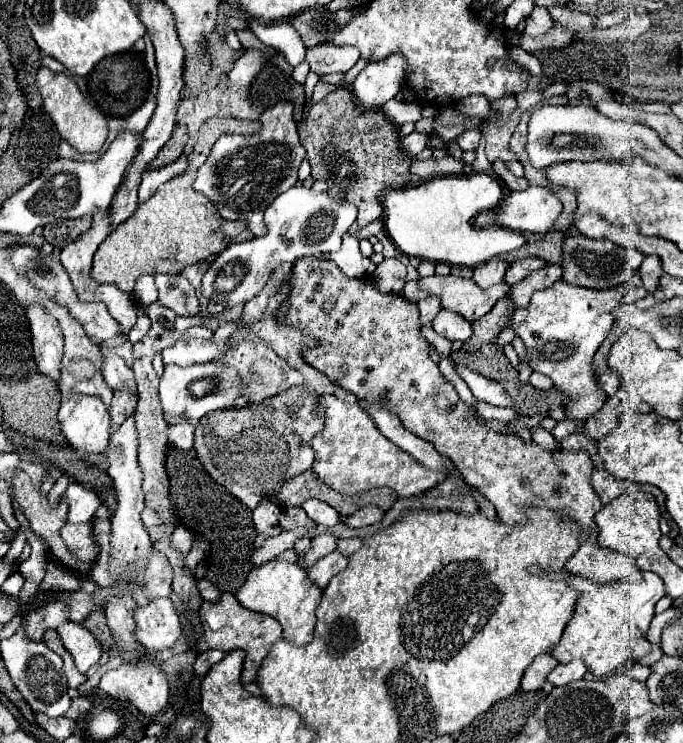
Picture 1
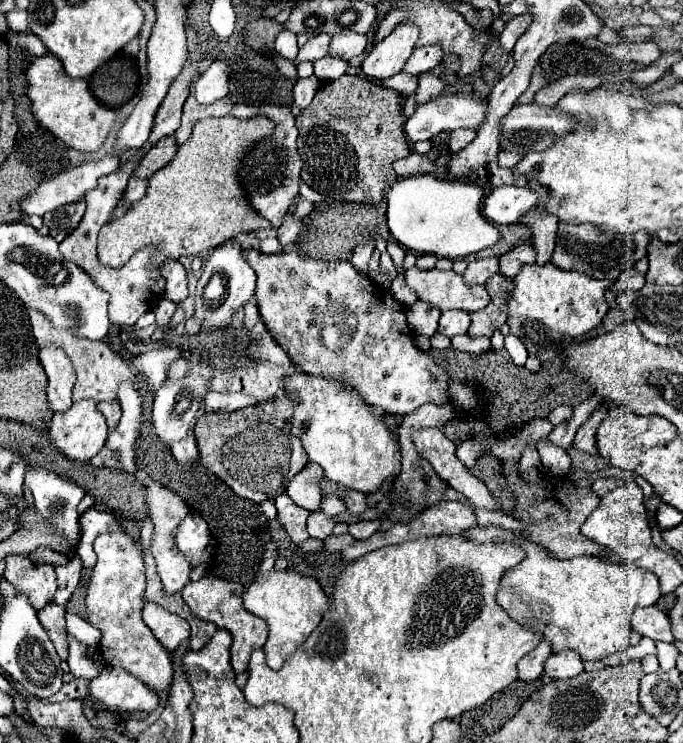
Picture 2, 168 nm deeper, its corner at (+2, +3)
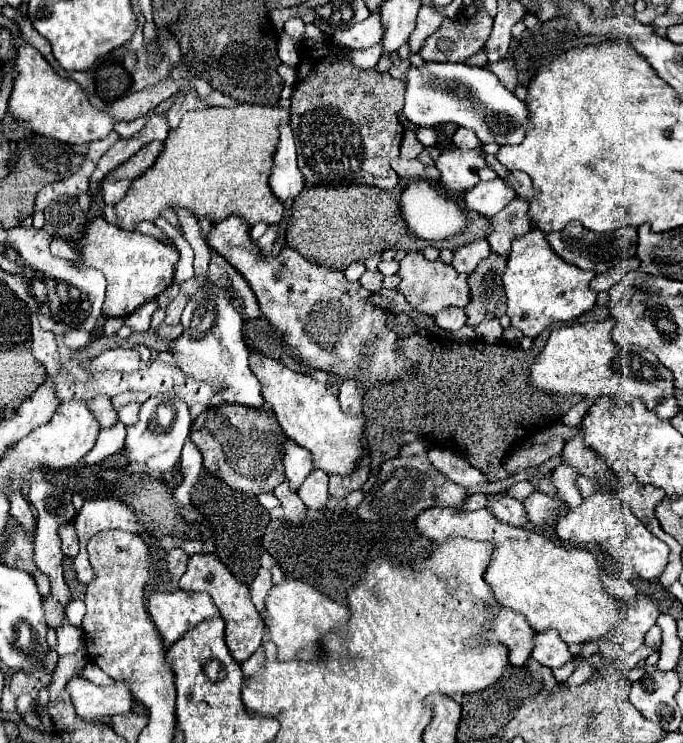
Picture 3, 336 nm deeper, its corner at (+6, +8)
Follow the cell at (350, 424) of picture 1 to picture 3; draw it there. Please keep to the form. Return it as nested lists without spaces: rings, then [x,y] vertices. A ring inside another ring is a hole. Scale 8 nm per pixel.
[[[251,351],[249,363],[251,363],[251,371],[255,373],[255,377],[263,387],[263,399],[275,411],[277,421],[285,431],[285,435],[293,439],[297,445],[311,451],[317,469],[323,469],[329,475],[331,473],[349,475],[367,449],[365,417],[351,417],[343,413],[337,395],[327,393],[327,385],[317,383],[309,375],[291,371],[287,365],[275,359]]]

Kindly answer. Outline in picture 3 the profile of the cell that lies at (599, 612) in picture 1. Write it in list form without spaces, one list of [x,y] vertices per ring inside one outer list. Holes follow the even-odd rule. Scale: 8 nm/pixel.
[[[431,507],[429,511],[421,511],[421,515],[417,515],[415,527],[423,537],[431,539],[437,545],[449,537],[463,537],[473,541],[493,543],[495,549],[491,555],[491,563],[485,569],[485,583],[491,587],[495,599],[501,605],[523,613],[527,623],[535,631],[555,629],[565,643],[587,643],[587,641],[593,641],[593,639],[609,633],[621,619],[621,609],[619,609],[615,597],[605,591],[605,587],[599,579],[603,565],[597,561],[597,557],[591,551],[565,549],[561,545],[555,545],[551,539],[547,539],[545,535],[541,535],[537,531],[505,525],[489,509],[477,509],[477,511],[469,513],[469,511],[463,511],[457,507]]]

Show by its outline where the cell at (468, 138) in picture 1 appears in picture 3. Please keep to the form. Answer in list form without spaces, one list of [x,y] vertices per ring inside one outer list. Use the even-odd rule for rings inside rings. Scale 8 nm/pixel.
[[[457,129],[457,133],[453,135],[453,143],[459,147],[459,149],[475,149],[475,147],[481,147],[481,141],[477,139],[475,131],[471,129]]]

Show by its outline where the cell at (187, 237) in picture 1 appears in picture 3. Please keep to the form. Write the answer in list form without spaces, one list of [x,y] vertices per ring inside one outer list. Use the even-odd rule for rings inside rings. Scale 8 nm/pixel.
[[[237,105],[237,107],[203,107],[195,111],[187,111],[179,123],[177,129],[169,131],[167,139],[163,141],[163,151],[141,175],[141,179],[135,179],[127,191],[127,195],[121,199],[121,203],[115,205],[119,225],[127,231],[133,229],[139,221],[155,221],[163,207],[181,205],[189,209],[195,217],[207,217],[211,223],[217,223],[221,219],[227,219],[229,215],[241,215],[247,225],[255,225],[259,221],[265,223],[279,223],[283,217],[283,203],[275,199],[271,187],[269,187],[269,171],[273,167],[273,153],[277,149],[279,139],[279,125],[289,123],[289,111],[283,107],[261,107],[261,105]]]

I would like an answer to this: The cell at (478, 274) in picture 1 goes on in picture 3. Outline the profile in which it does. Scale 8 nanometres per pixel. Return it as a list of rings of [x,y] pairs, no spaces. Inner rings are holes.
[[[475,239],[473,243],[465,245],[465,247],[459,247],[455,251],[455,257],[453,257],[453,267],[459,271],[459,273],[473,273],[473,269],[477,267],[479,261],[483,261],[487,255],[489,255],[491,247],[487,243],[487,239]]]

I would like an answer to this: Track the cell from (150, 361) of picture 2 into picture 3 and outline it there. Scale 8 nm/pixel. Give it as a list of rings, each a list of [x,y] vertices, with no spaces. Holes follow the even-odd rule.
[[[109,349],[101,355],[93,357],[87,365],[89,373],[105,373],[105,371],[137,371],[141,365],[139,353],[135,349]]]

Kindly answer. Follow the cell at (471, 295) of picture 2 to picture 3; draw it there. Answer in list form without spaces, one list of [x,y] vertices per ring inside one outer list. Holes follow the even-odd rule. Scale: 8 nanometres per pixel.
[[[407,253],[399,263],[397,277],[401,279],[399,291],[411,303],[411,307],[427,315],[435,315],[437,311],[447,309],[447,307],[465,307],[471,299],[467,275],[457,273],[453,265],[447,265],[441,259],[429,261],[423,257],[423,253]]]

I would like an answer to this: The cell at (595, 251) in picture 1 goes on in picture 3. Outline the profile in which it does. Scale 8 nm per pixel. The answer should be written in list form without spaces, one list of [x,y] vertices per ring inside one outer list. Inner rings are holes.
[[[569,223],[563,231],[555,231],[547,235],[549,245],[553,247],[553,251],[567,263],[579,267],[579,269],[591,269],[595,273],[603,273],[609,267],[613,267],[615,263],[633,257],[635,249],[637,249],[637,227],[625,227],[619,229],[615,233],[593,233],[585,227],[581,227],[581,223]]]

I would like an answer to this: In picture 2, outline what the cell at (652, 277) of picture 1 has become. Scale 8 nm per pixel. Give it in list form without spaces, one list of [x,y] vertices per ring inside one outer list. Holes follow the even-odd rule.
[[[647,258],[639,260],[629,272],[625,272],[625,274],[615,282],[615,290],[617,290],[617,292],[631,292],[631,290],[641,288],[641,286],[645,284],[647,268],[649,268],[649,260],[647,260]]]

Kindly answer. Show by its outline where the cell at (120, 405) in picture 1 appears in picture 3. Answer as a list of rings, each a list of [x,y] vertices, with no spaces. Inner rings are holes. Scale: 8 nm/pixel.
[[[95,397],[87,401],[89,411],[95,415],[95,419],[99,421],[101,427],[111,427],[117,421],[117,411],[111,405],[109,397]]]

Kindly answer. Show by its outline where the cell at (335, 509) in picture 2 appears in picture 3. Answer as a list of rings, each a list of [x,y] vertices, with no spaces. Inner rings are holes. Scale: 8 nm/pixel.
[[[315,469],[309,473],[309,477],[305,479],[303,487],[297,493],[309,509],[321,509],[329,499],[327,483],[329,483],[329,475],[321,469]]]

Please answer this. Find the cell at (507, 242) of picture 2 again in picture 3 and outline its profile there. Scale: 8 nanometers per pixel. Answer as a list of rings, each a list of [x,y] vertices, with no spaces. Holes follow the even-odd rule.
[[[401,179],[395,189],[379,189],[371,185],[341,185],[341,187],[305,187],[291,207],[291,217],[287,223],[287,245],[299,251],[305,259],[331,267],[345,269],[351,263],[367,261],[369,257],[383,253],[387,249],[403,249],[403,251],[423,251],[425,247],[451,249],[455,251],[461,245],[471,243],[473,239],[487,237],[489,219],[477,215],[473,211],[465,211],[469,223],[461,235],[453,239],[443,239],[437,243],[425,243],[425,239],[417,239],[417,235],[409,235],[405,221],[401,219],[401,191],[405,191],[409,181]]]

